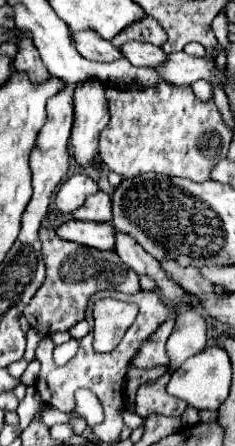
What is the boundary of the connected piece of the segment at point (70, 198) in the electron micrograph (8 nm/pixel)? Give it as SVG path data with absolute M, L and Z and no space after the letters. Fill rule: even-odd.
M73 174L61 184L59 192L55 194L55 206L61 212L73 212L85 202L89 194L97 194L97 192L99 186L93 178L89 178L87 174Z

